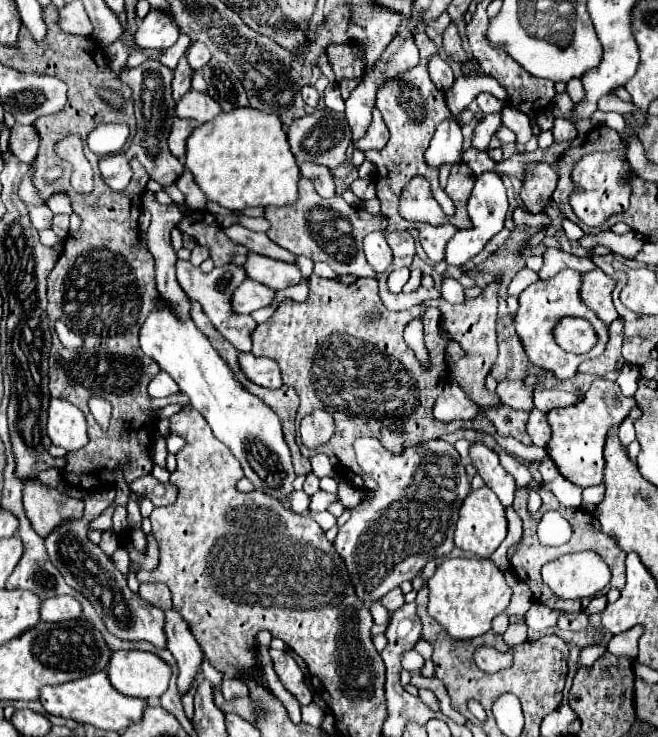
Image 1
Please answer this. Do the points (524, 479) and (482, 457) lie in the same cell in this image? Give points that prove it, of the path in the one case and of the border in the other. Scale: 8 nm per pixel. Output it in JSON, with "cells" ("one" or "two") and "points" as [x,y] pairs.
{"cells":"two","points":[[497,452],[502,467],[504,467],[504,469],[508,473],[510,473],[510,475],[512,475],[512,477],[514,477],[517,488]]}

